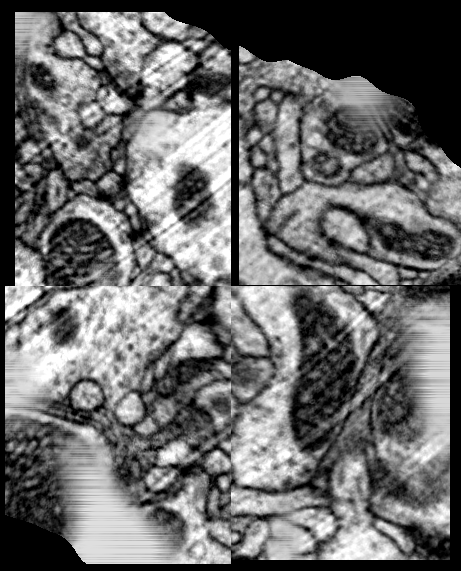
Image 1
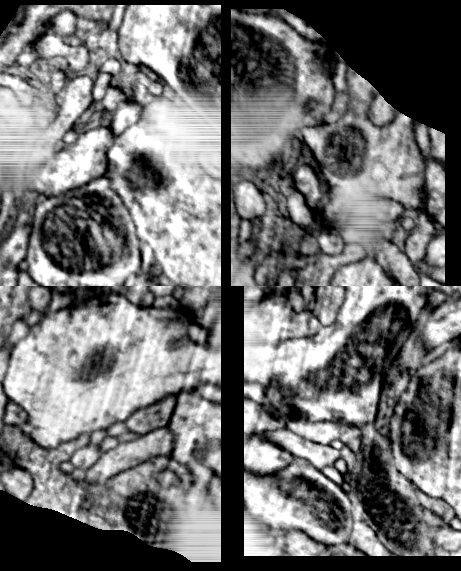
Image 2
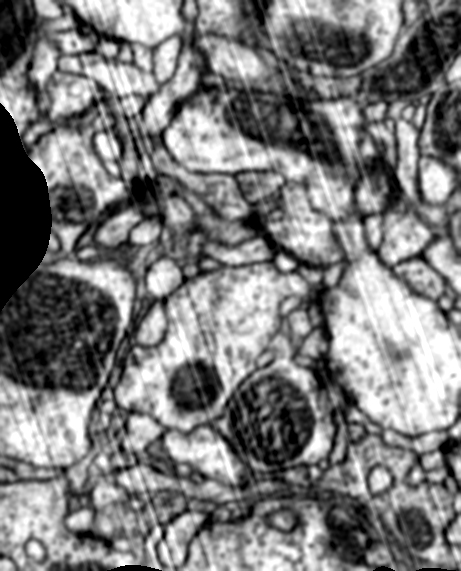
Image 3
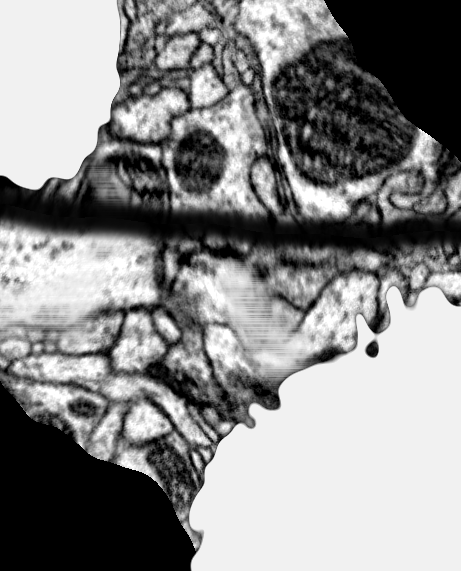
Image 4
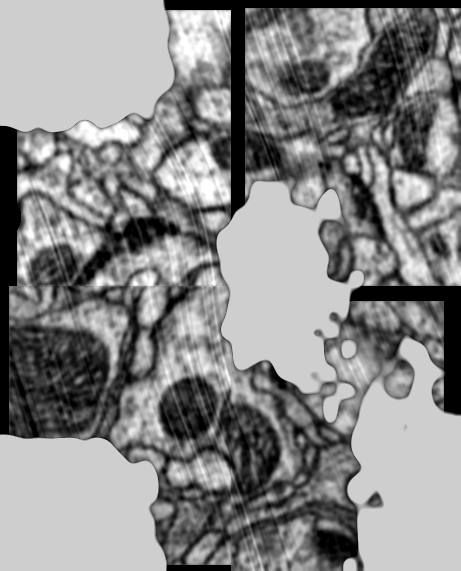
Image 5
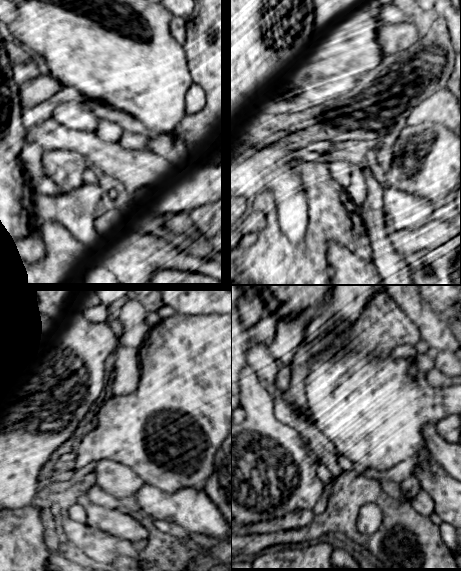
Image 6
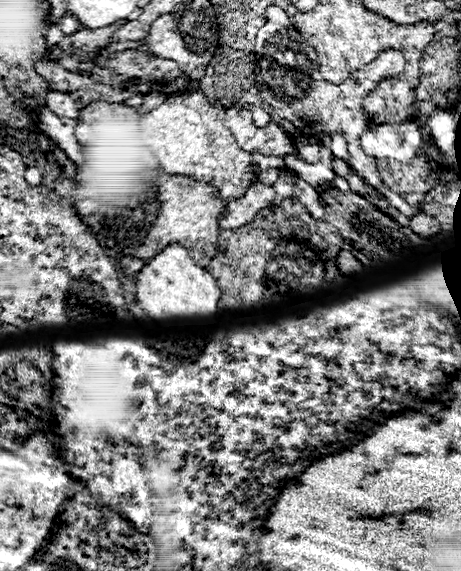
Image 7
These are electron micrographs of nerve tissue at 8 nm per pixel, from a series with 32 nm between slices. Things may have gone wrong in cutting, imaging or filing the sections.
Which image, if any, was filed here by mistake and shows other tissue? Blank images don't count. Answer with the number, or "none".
7

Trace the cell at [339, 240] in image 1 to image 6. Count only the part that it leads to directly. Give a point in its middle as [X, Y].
[402, 210]

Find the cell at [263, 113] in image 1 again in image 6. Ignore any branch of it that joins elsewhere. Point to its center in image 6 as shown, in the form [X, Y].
[451, 366]

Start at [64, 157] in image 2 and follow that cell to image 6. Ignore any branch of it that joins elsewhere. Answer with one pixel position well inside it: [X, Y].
[192, 510]

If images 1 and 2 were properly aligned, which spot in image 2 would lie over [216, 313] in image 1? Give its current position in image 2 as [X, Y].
[261, 307]

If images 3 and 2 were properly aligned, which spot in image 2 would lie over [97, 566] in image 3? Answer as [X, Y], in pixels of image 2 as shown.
[16, 29]

